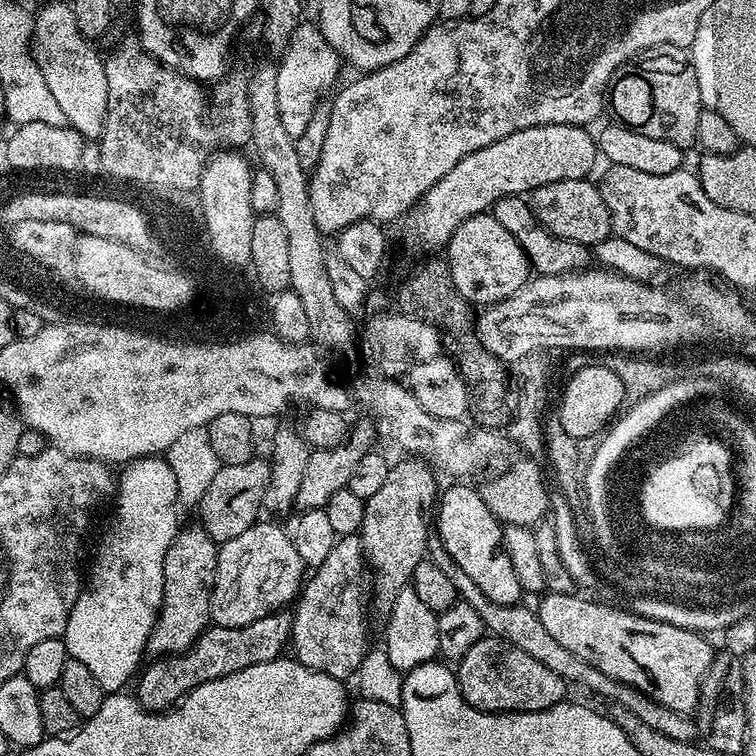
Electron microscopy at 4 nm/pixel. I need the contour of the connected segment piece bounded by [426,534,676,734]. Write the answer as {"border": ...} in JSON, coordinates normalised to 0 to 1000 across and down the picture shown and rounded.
{"border":[[[567,708],[563,735],[565,739],[574,743],[574,749],[581,749],[593,761],[595,770],[601,774],[604,790],[615,794],[622,802],[627,802],[627,807],[632,807],[632,817],[638,817],[642,832],[649,840],[685,854],[685,860],[696,860],[696,865],[701,865],[701,870],[712,870],[712,876],[717,876],[717,881],[728,881],[728,886],[733,886],[733,892],[742,894],[753,906],[769,905],[775,914],[784,915],[788,921],[800,921],[810,931],[828,934],[828,939],[844,944],[844,950],[849,950],[849,955],[865,960],[876,971],[889,968],[889,963],[884,963],[884,952],[889,952],[889,947],[894,947],[894,940],[886,939],[884,934],[876,934],[858,917],[856,921],[852,917],[856,914],[843,913],[833,905],[823,905],[812,896],[796,892],[796,886],[780,881],[780,876],[765,870],[765,865],[754,865],[754,860],[749,860],[749,854],[739,853],[724,837],[722,828],[717,828],[714,821],[713,808],[704,806],[702,810],[701,806],[692,804],[692,798],[688,796],[681,799],[648,796],[648,791],[643,791],[643,786],[638,786],[638,780],[632,780],[632,775],[627,775],[626,767],[611,754],[611,749],[606,749],[606,743],[601,743],[601,738],[595,738],[595,733],[587,726],[587,720],[582,716],[581,709]]]}

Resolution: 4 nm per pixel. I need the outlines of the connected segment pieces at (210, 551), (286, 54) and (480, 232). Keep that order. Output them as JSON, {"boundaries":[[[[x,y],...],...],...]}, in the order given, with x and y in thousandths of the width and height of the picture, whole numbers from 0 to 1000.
{"boundaries":[[[[255,690],[250,698],[239,697],[225,728],[220,728],[217,745],[217,790],[212,813],[196,841],[194,861],[201,865],[245,862],[278,828],[280,808],[278,791],[286,758],[288,721],[278,712],[270,694]]],[[[399,29],[394,40],[384,50],[381,62],[376,65],[365,85],[365,102],[368,103],[368,151],[373,159],[373,167],[378,167],[382,175],[397,175],[410,161],[410,151],[421,146],[418,138],[427,124],[429,116],[434,116],[450,101],[452,81],[431,56],[422,36],[417,30]]],[[[649,283],[623,286],[611,294],[590,325],[590,343],[606,389],[626,405],[649,405],[668,397],[701,368],[701,351],[690,325]]]]}

